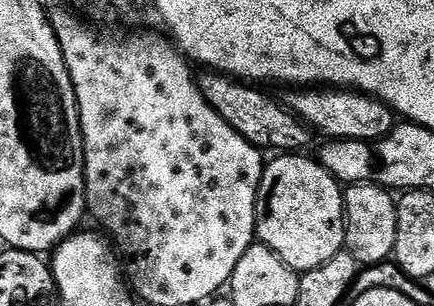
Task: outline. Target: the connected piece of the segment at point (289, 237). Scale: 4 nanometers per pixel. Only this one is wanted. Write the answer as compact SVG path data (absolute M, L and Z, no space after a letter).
M284 152L267 163L256 197L256 236L290 268L313 270L345 249L344 190L315 157Z

